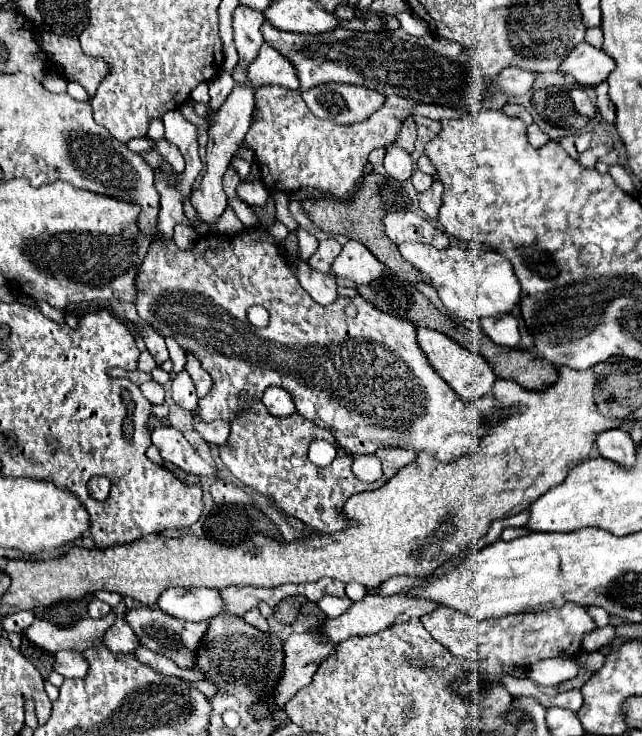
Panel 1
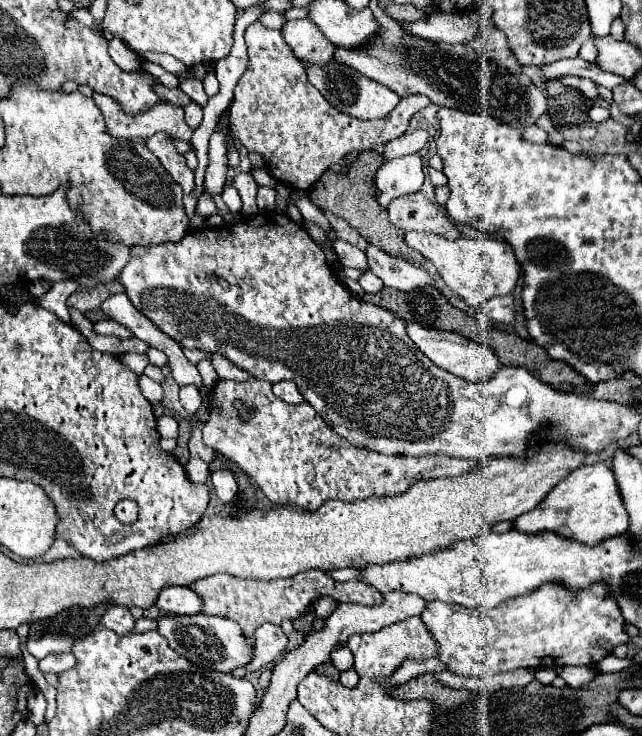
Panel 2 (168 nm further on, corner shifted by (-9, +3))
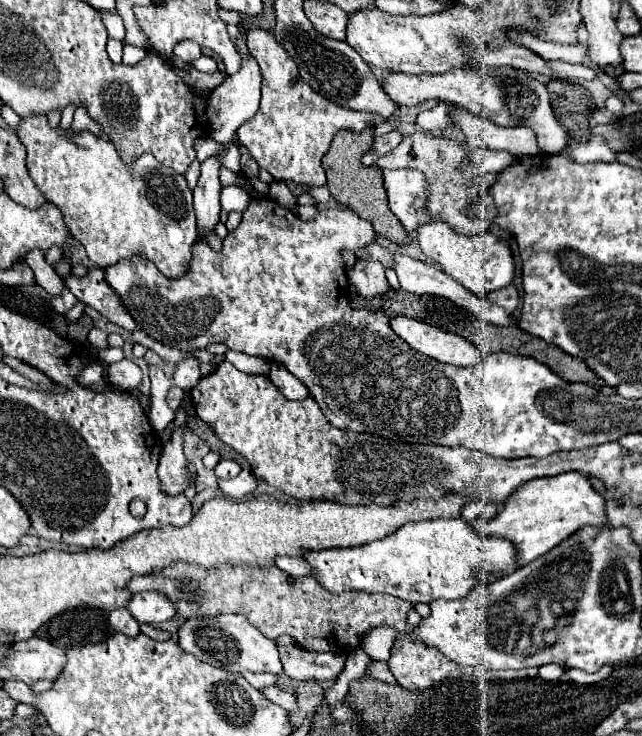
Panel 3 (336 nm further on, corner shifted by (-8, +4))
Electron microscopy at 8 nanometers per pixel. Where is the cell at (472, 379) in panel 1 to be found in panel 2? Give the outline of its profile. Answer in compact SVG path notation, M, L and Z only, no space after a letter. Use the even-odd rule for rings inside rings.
M408 324L408 336L412 342L442 370L464 378L466 382L484 382L496 374L496 370L502 366L496 358L496 354L486 348L484 344L476 344L474 340L468 340L456 332L444 332L434 328L424 328L418 324Z

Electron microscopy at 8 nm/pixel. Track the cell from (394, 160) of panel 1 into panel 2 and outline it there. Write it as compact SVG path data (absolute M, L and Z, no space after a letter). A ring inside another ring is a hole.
M408 154L392 162L384 162L382 168L376 172L380 206L386 208L390 200L410 192L418 192L422 182L424 182L424 166L418 154Z

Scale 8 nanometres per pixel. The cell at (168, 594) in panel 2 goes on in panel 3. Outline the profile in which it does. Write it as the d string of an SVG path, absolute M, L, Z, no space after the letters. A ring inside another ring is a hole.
M143 591L143 593L135 593L131 597L131 601L127 603L127 611L139 621L139 623L163 623L169 621L173 617L177 617L177 611L173 607L173 603L163 597L161 593L155 591Z

